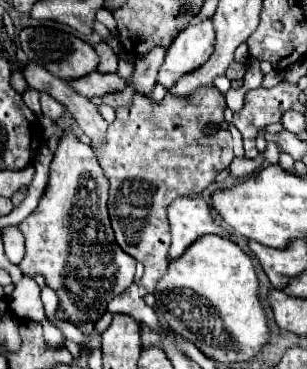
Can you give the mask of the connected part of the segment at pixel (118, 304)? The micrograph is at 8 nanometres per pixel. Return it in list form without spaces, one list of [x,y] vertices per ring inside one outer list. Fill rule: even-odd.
[[[132,283],[124,293],[116,295],[110,303],[108,303],[108,311],[110,313],[126,313],[138,321],[142,321],[144,325],[148,325],[152,331],[156,331],[158,335],[164,335],[164,327],[158,321],[158,315],[152,307],[148,307],[144,303],[144,299],[138,293],[138,285]]]

